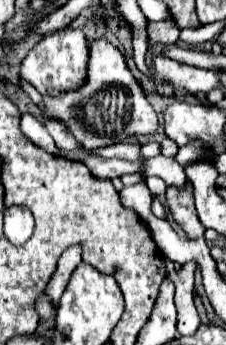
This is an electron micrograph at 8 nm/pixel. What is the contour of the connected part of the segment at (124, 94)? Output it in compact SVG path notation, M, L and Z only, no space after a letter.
M106 38L90 40L88 50L90 50L86 70L88 76L84 86L70 92L62 92L58 96L52 94L42 96L44 98L42 114L46 118L64 122L86 150L98 150L108 144L118 144L138 134L142 136L154 134L158 130L156 112L146 100L142 84L128 68L122 52Z

